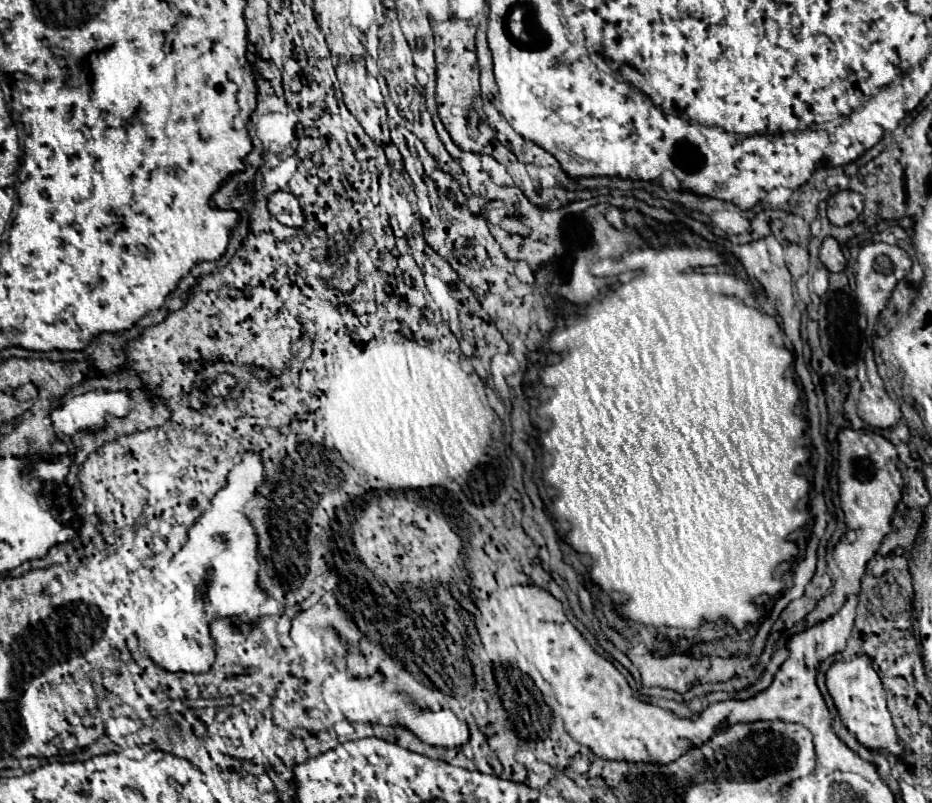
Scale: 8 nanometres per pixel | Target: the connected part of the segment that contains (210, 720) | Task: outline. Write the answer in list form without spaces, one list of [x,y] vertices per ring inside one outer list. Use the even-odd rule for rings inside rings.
[[[227,706],[224,708],[205,708],[200,719],[206,723],[208,731],[221,731],[224,738],[237,740],[240,744],[253,740],[250,719],[242,713],[240,706]]]

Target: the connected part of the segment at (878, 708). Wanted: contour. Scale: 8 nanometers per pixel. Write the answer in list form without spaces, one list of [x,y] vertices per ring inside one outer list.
[[[858,656],[850,662],[836,662],[826,674],[826,686],[844,726],[862,742],[866,748],[886,748],[894,756],[904,756],[904,746],[896,736],[890,712],[886,708],[886,692],[882,688],[880,676],[872,668],[870,658]]]

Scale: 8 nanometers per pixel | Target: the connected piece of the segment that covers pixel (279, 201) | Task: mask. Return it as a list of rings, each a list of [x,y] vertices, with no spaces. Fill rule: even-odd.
[[[272,192],[268,196],[268,212],[284,226],[300,228],[304,224],[304,214],[298,200],[288,192]]]

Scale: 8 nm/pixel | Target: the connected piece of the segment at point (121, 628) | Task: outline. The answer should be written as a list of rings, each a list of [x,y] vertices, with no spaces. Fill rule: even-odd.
[[[246,452],[240,456],[238,464],[235,464],[228,474],[228,484],[214,496],[212,510],[208,510],[200,518],[200,522],[196,520],[196,524],[188,532],[186,546],[170,562],[170,577],[168,578],[174,582],[174,594],[164,596],[164,592],[156,590],[156,592],[143,592],[141,595],[136,595],[135,598],[132,597],[133,600],[144,600],[144,602],[138,602],[138,606],[136,606],[138,610],[136,610],[136,624],[134,626],[126,618],[124,606],[116,604],[116,634],[128,634],[128,626],[132,628],[132,632],[138,638],[136,662],[138,648],[140,648],[142,652],[148,652],[148,656],[156,664],[166,668],[168,672],[180,672],[180,670],[182,672],[194,672],[194,674],[208,672],[208,668],[214,662],[214,642],[212,642],[210,632],[208,632],[208,622],[214,616],[230,616],[230,618],[234,618],[234,624],[238,626],[238,630],[246,632],[246,630],[250,630],[252,622],[260,616],[260,604],[266,602],[266,596],[256,586],[256,572],[258,572],[256,534],[252,530],[250,520],[244,514],[244,508],[246,508],[246,500],[250,500],[254,496],[252,492],[258,488],[258,484],[262,484],[262,478],[264,478],[264,472],[262,472],[260,456],[254,452]],[[202,580],[206,580],[206,584],[208,584],[206,598],[200,598],[200,594],[198,594],[198,586]]]

